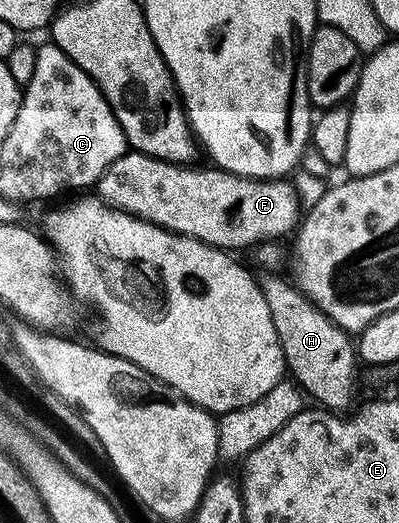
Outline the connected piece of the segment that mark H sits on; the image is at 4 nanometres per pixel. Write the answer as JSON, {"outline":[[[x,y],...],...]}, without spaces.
{"outline":[[[263,270],[258,273],[257,279],[281,342],[286,371],[295,375],[294,383],[308,397],[311,395],[318,407],[336,414],[346,413],[352,407],[351,399],[355,396],[356,345],[352,337],[338,328],[290,279],[282,280],[277,275],[276,271]]]}

